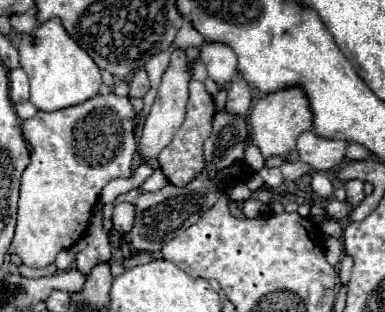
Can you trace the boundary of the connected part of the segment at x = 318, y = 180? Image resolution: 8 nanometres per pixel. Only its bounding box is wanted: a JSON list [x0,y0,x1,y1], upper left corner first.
[312,172,334,198]

